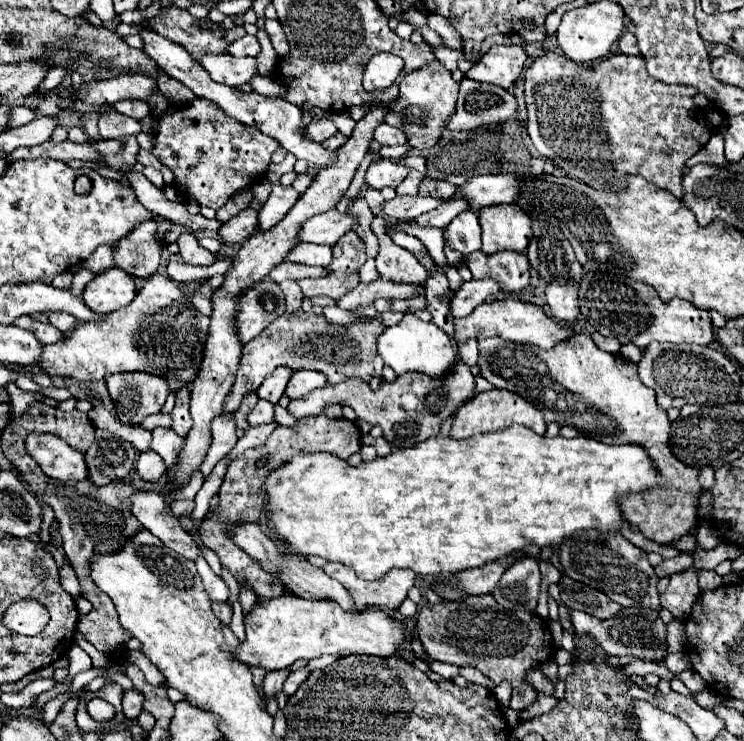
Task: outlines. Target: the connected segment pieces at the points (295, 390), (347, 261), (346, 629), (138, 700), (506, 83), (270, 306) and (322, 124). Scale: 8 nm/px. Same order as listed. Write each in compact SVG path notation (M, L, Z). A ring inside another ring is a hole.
M296 371L296 373L292 373L284 393L290 399L300 399L300 397L308 395L312 389L318 389L324 385L328 385L328 381L322 373L318 373L318 371Z
M348 231L344 237L340 237L340 241L332 249L338 261L336 259L332 261L332 273L328 273L328 277L298 281L306 297L328 295L328 297L340 299L360 283L358 269L366 261L364 241L354 231Z
M286 593L276 599L268 599L268 601L258 601L250 611L244 613L244 625L246 625L246 641L234 647L232 655L250 667L264 667L266 671L284 669L300 659L310 661L322 655L390 657L394 653L400 653L402 645L408 645L408 631L378 607L370 607L360 613L348 613L340 605L336 605L336 601L308 601L292 593Z
M128 689L124 691L124 697L122 697L122 707L124 707L124 715L128 719L136 719L142 711L142 703L144 703L144 695L136 689Z
M494 45L468 73L468 79L492 83L504 89L510 89L514 81L522 75L528 55L522 47L516 45Z
M264 279L250 287L240 299L240 313L236 319L238 337L242 343L258 337L276 317L286 311L284 293L278 283Z
M328 119L312 121L312 123L308 125L308 129L306 129L308 139L310 139L310 141L316 141L316 143L322 143L324 139L332 137L336 131L338 131L338 129L336 129L336 125L334 125L332 121L328 121Z

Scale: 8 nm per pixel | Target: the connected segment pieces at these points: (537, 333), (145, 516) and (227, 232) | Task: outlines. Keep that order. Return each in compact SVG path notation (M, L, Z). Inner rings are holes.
M502 297L494 303L482 303L478 305L468 317L456 319L456 337L454 341L466 341L466 339L484 339L484 337L502 337L506 341L514 343L532 343L542 349L552 349L556 343L566 341L574 335L574 329L568 325L560 325L552 317L548 317L542 307L528 303L518 297Z
M138 491L132 497L132 513L144 525L144 529L152 531L152 535L162 541L162 545L170 547L190 561L196 561L200 557L198 545L190 537L190 533L180 527L176 515L170 511L168 501L164 501L164 495Z
M250 203L246 209L242 209L236 217L232 217L228 223L224 223L224 225L220 227L218 233L224 237L224 241L226 241L228 245L232 245L232 243L242 243L242 241L246 241L246 239L254 233L258 209L260 209L258 203Z

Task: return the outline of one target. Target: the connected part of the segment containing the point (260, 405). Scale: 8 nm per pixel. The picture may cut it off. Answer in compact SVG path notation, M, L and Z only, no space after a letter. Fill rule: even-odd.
M258 401L256 407L248 413L248 425L262 425L262 423L270 423L274 419L274 405L268 401Z

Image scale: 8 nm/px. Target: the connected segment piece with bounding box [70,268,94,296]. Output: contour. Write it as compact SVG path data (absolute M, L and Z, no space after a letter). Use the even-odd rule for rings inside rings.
M79 269L73 276L70 292L75 296L81 296L86 284L94 278L94 274L86 269Z

